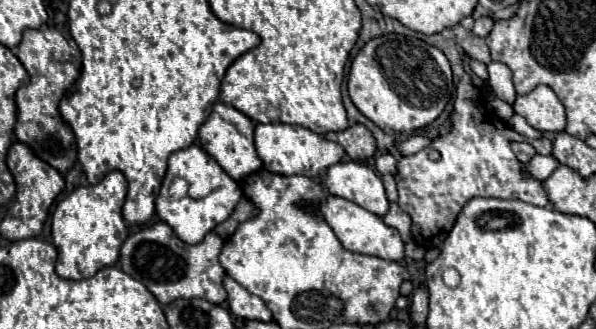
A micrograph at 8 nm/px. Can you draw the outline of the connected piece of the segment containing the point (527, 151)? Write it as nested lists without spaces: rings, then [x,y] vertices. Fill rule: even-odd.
[[[512,142],[512,144],[514,144],[512,150],[522,163],[527,163],[536,154],[535,149],[526,142]]]

